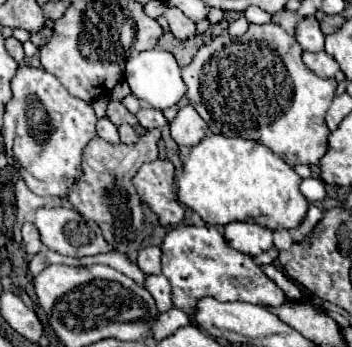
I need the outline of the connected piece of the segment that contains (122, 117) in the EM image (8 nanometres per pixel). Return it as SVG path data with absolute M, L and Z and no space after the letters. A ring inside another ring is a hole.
M110 101L110 103L108 103L106 117L108 117L116 127L120 127L122 123L132 123L132 121L134 121L134 115L132 115L120 101Z

